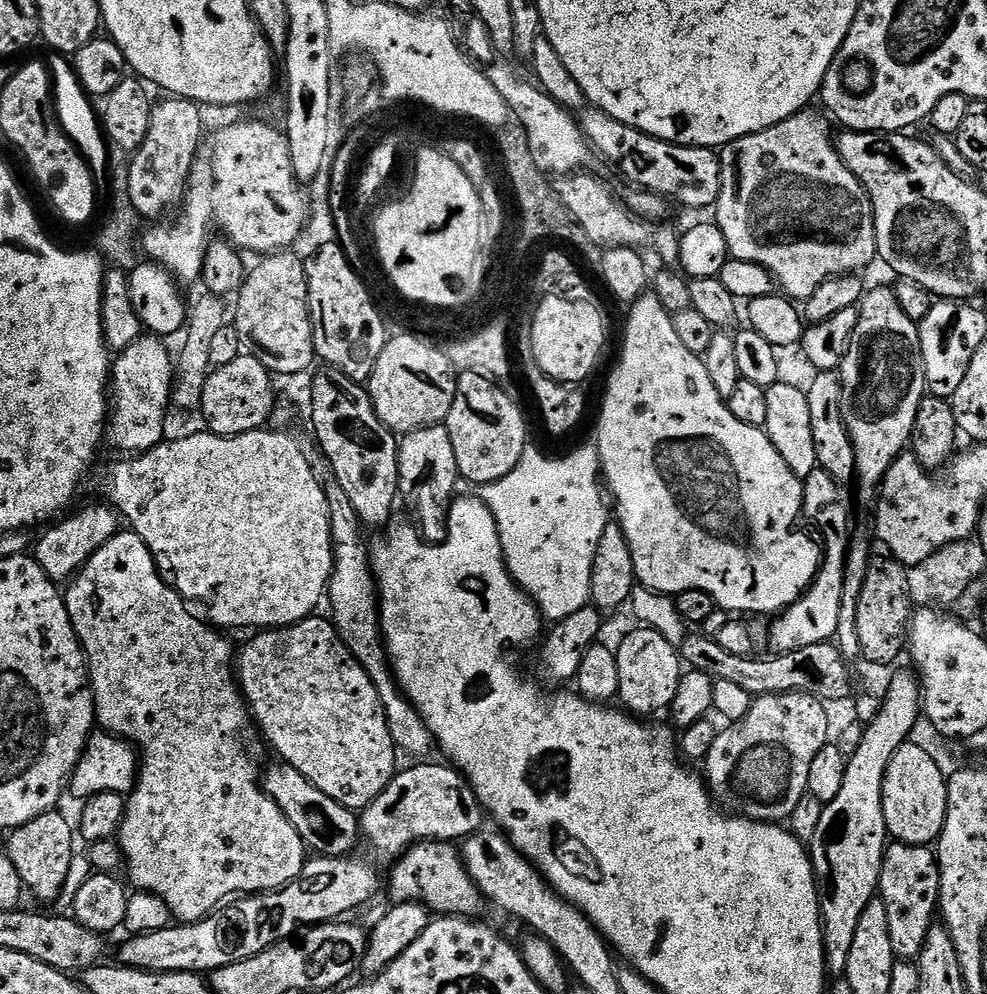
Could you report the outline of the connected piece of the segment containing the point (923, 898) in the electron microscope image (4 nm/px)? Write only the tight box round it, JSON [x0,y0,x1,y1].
[878,843,940,961]

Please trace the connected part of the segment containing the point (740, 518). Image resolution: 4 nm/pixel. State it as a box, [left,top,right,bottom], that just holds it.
[594,294,822,614]

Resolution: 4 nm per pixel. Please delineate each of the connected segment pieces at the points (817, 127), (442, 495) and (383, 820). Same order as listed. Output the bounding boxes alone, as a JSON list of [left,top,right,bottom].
[[714,111,877,302],[396,424,461,543],[358,762,486,858]]

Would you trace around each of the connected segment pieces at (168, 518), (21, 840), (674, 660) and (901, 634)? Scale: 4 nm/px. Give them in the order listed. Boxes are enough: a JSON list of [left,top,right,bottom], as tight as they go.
[[104,430,334,630],[7,810,74,900],[615,626,682,718],[856,558,914,664]]

